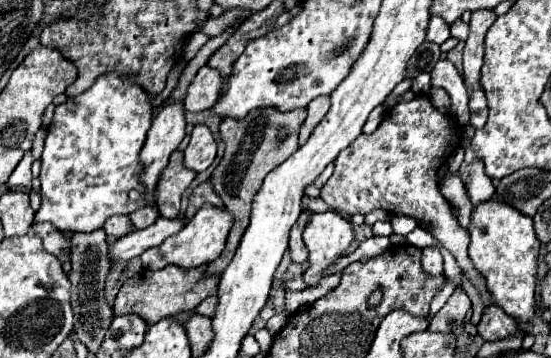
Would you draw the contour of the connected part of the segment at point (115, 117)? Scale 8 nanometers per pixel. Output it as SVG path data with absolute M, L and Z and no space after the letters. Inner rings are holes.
M105 73L95 79L95 83L81 95L69 97L65 103L55 107L55 117L47 129L45 149L43 149L43 167L41 167L41 209L35 213L35 223L49 221L61 231L95 231L111 215L129 215L147 205L145 199L131 201L129 191L137 189L145 193L145 185L139 179L143 171L139 151L145 143L145 135L153 121L153 105L149 95L139 83L131 81L133 77L123 77L119 73Z

